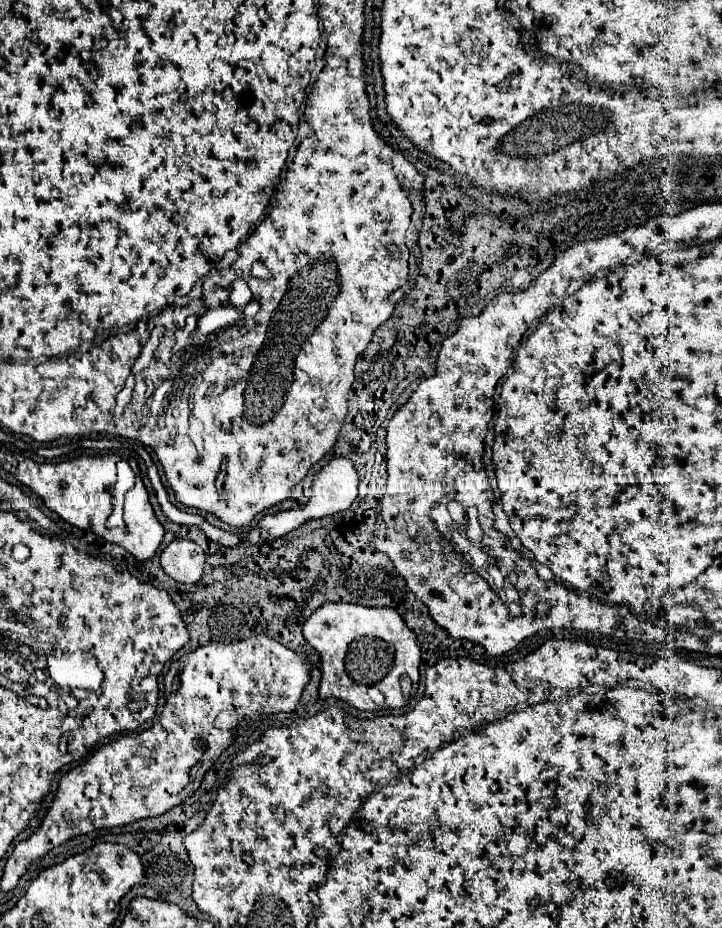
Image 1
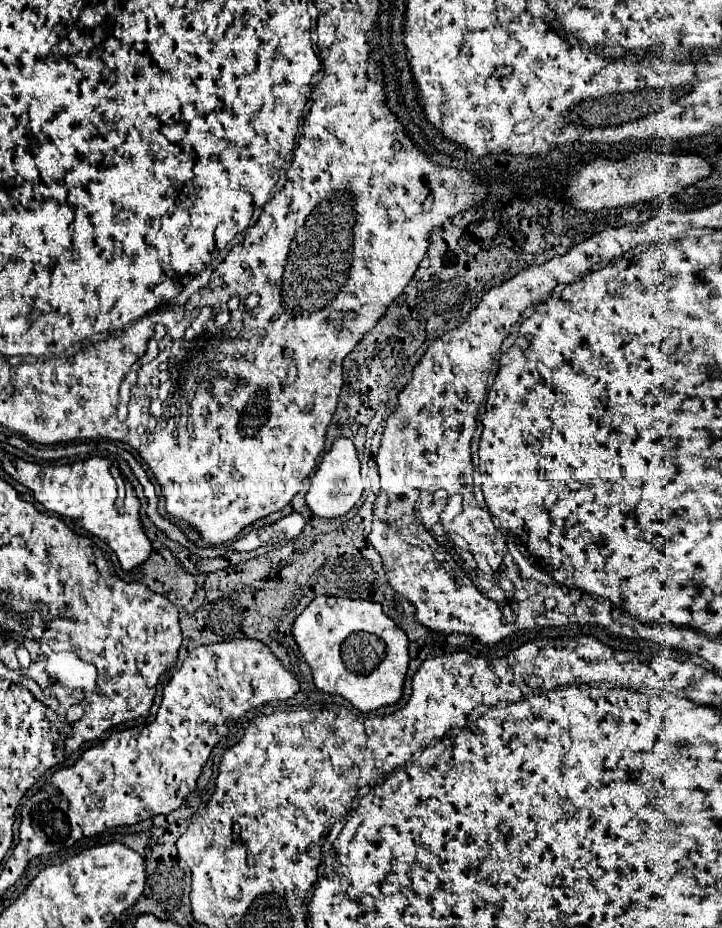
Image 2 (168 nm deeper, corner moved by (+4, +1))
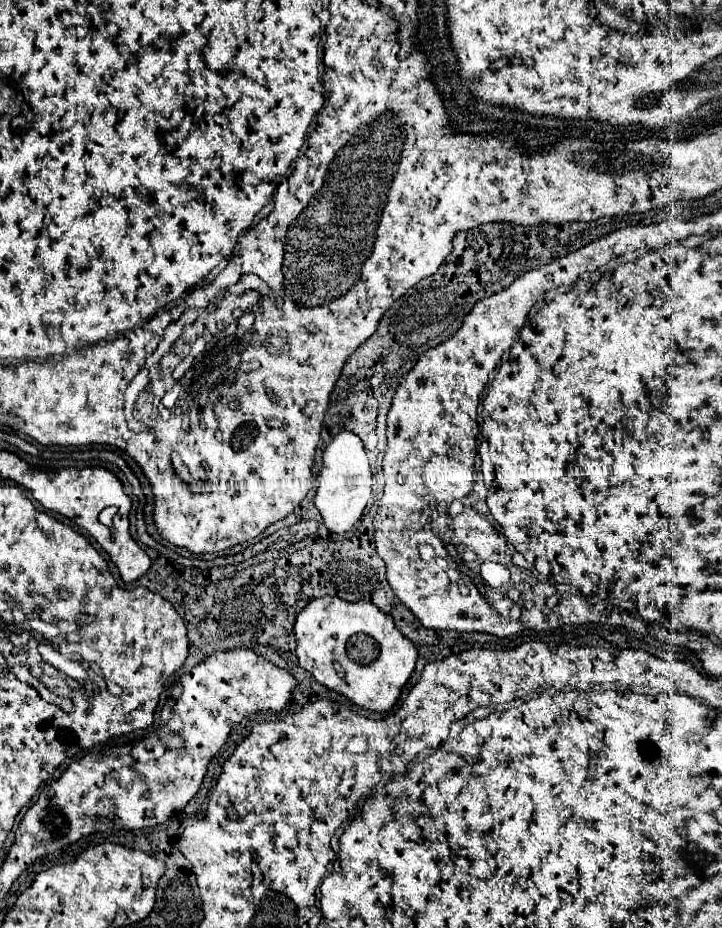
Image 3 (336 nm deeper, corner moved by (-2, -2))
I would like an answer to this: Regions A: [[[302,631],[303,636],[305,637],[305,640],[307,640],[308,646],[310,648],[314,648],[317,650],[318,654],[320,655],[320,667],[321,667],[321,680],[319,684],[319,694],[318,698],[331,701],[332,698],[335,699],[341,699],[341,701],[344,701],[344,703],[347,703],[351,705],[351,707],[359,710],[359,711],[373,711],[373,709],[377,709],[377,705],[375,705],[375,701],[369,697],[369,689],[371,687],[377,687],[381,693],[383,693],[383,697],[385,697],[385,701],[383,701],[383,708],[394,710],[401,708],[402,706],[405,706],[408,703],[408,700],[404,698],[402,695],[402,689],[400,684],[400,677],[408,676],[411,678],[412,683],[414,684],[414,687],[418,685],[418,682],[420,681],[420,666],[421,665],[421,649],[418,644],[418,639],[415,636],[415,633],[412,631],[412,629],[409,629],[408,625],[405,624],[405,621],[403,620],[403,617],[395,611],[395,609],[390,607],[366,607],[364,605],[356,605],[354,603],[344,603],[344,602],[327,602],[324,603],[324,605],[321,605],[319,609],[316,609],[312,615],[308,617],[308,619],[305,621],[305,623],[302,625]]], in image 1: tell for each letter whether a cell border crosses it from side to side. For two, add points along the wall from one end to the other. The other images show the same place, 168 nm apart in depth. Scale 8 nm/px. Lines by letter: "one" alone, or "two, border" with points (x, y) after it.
A: one

